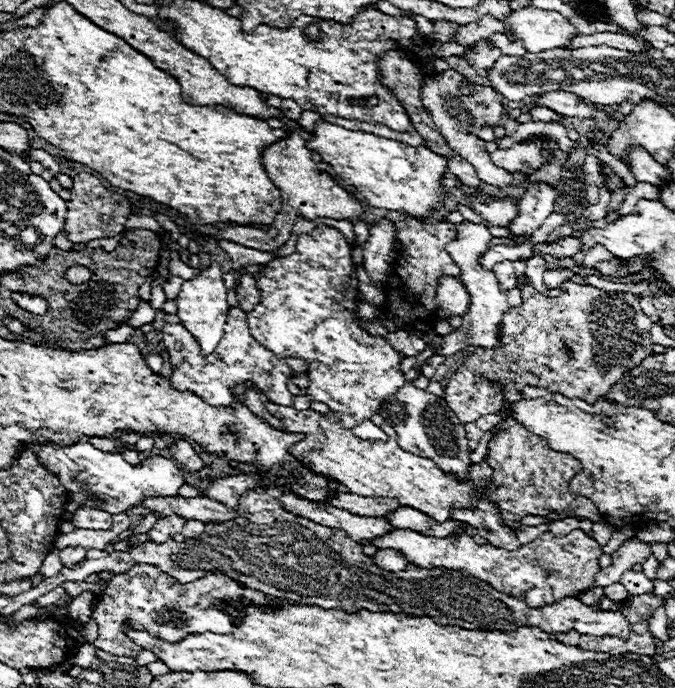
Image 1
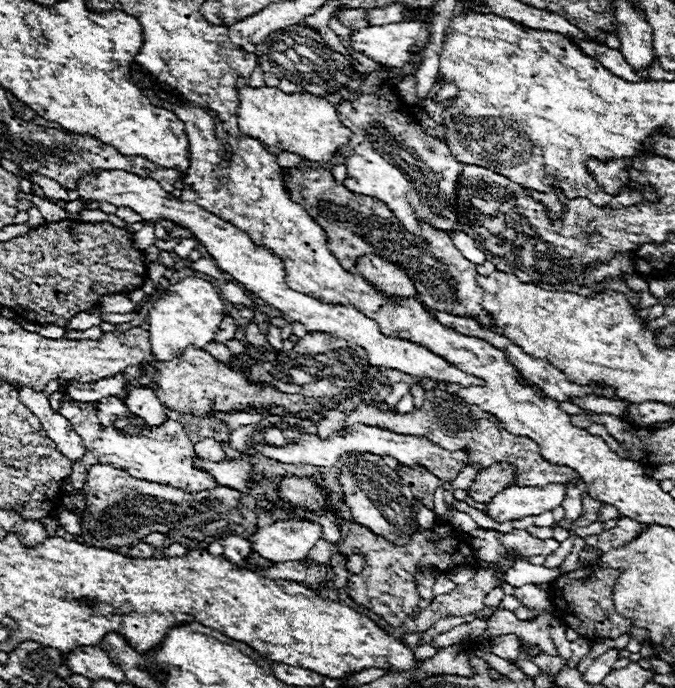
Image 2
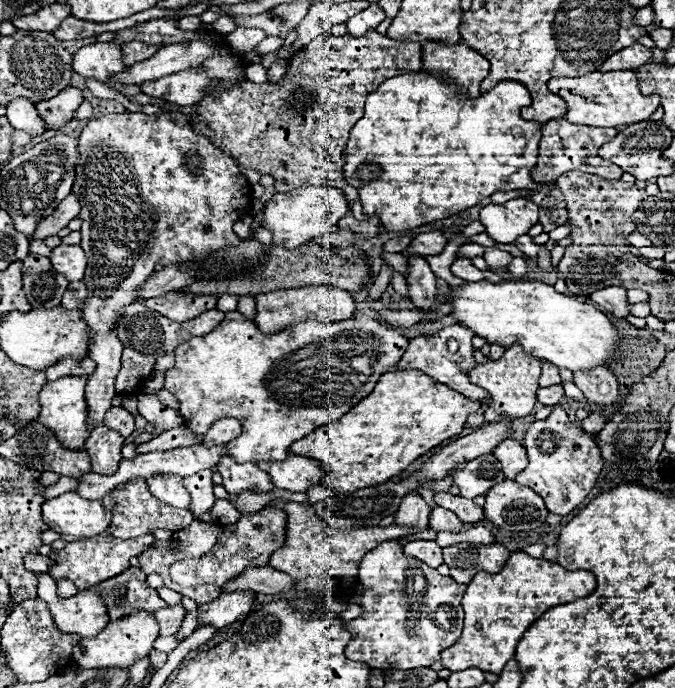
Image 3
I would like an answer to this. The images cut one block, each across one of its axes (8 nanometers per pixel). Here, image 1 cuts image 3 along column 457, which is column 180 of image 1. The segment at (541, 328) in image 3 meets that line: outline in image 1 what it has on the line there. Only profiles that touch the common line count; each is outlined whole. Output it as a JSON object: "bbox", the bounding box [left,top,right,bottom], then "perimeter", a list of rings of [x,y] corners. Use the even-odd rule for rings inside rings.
{"bbox":[176,264,228,354],"perimeter":[[[212,264],[212,266],[204,268],[192,280],[186,280],[176,298],[176,304],[178,304],[178,318],[182,320],[182,326],[194,334],[196,342],[200,344],[200,352],[212,354],[224,336],[224,324],[226,324],[226,316],[228,316],[222,268],[218,264]]]}

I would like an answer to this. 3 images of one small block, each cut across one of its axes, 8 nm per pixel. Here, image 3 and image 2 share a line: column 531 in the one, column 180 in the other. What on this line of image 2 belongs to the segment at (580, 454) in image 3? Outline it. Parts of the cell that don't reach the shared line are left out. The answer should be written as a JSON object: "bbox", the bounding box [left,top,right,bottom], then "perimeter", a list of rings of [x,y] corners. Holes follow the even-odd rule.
{"bbox":[60,400,218,492],"perimeter":[[[64,400],[60,406],[60,414],[74,426],[84,442],[84,448],[88,452],[100,454],[96,456],[100,464],[118,466],[118,470],[126,470],[138,480],[158,482],[164,486],[182,488],[186,492],[198,492],[218,486],[210,474],[200,472],[192,466],[192,458],[196,454],[194,444],[188,440],[184,428],[170,418],[162,426],[152,430],[142,418],[132,414],[122,400],[110,404]]]}

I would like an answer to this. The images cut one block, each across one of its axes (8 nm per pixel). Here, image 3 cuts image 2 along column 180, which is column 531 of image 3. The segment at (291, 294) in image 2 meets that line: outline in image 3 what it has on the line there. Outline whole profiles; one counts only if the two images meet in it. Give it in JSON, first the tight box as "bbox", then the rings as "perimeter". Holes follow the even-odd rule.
{"bbox":[480,198,538,244],"perimeter":[[[514,198],[504,204],[488,204],[480,210],[480,222],[498,244],[512,244],[518,236],[538,224],[538,206],[526,198]]]}

